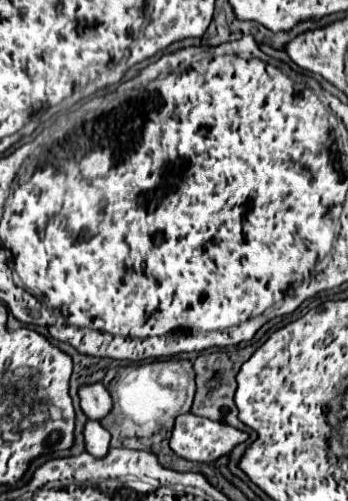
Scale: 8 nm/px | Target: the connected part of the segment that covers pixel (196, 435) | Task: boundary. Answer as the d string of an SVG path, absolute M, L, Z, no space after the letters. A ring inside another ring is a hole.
M183 414L175 422L171 448L185 460L211 464L221 456L231 454L231 450L247 438L247 432L229 424L205 420L195 414Z

